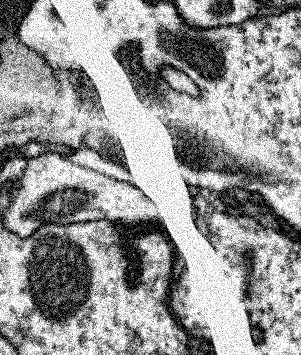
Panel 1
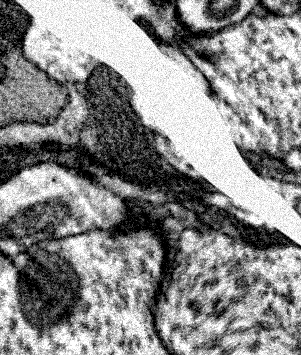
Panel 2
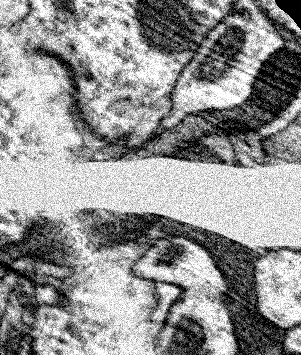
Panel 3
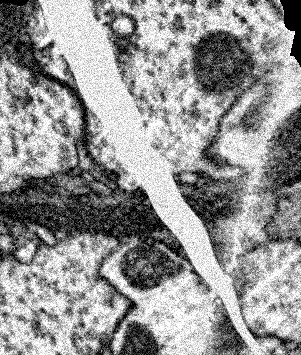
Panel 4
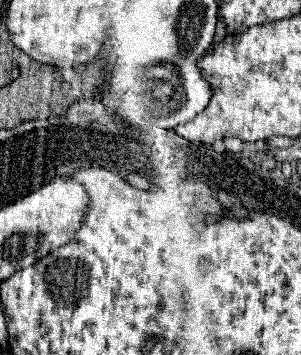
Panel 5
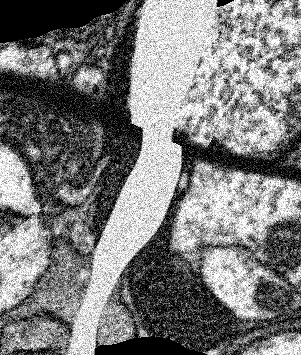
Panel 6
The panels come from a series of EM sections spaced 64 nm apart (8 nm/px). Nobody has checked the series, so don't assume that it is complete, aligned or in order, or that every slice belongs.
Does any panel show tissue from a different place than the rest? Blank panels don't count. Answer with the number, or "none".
none

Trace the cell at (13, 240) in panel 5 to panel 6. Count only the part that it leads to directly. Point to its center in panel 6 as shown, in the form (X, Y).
(250, 287)

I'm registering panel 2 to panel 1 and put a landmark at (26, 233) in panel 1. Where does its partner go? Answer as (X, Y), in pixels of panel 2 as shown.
(18, 245)

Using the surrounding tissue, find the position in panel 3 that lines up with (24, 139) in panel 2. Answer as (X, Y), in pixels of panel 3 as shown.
(271, 117)

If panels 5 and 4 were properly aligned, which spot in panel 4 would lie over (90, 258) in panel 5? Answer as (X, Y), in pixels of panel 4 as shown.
(210, 92)

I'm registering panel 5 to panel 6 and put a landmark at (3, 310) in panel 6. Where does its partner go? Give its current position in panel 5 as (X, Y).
(1, 23)

